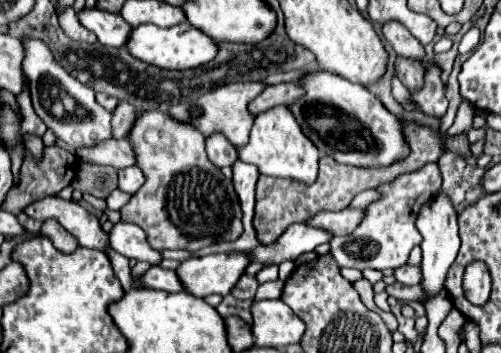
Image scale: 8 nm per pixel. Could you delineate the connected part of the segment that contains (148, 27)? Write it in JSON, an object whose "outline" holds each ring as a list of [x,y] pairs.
{"outline":[[[188,22],[172,26],[172,28],[158,28],[154,24],[142,24],[130,32],[126,48],[132,56],[138,56],[138,60],[154,64],[158,68],[166,68],[166,70],[198,68],[214,60],[214,56],[218,54],[218,44],[208,34],[204,34],[202,30],[198,32],[198,28],[190,26]]]}

